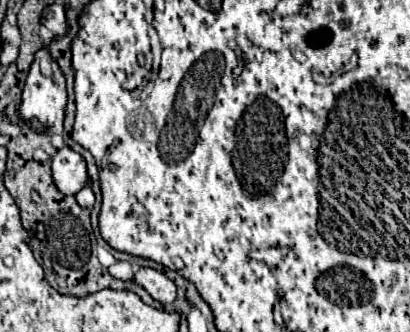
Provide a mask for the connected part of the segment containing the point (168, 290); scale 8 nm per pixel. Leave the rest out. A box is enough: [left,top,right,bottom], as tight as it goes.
[134,267,176,303]

